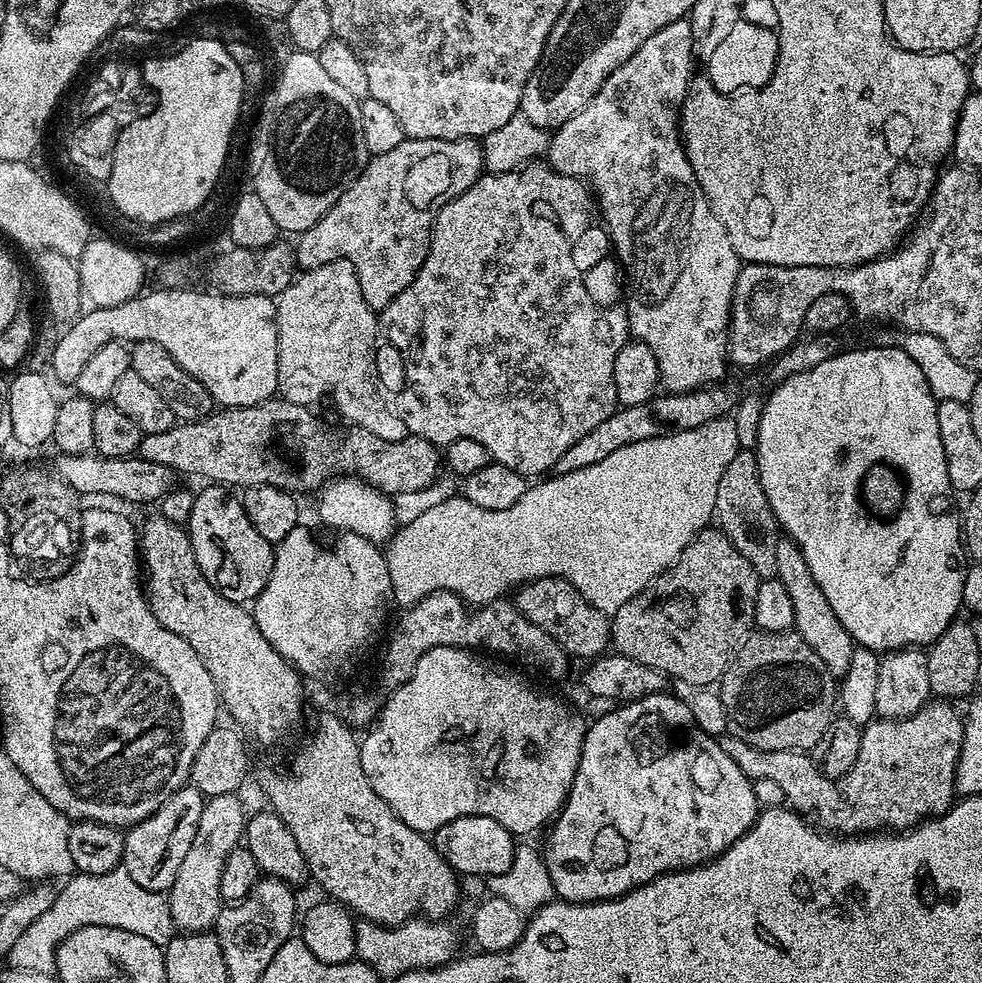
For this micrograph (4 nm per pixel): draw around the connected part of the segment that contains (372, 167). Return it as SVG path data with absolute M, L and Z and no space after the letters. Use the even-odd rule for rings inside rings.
M476 138L467 140L410 140L405 139L394 150L371 157L358 174L358 178L334 202L334 206L310 230L299 233L294 251L296 263L301 269L317 268L335 260L345 260L354 266L358 282L362 286L362 298L374 309L379 310L391 302L410 282L426 262L430 250L432 227L440 208L446 206L458 194L462 194L484 172L484 150Z

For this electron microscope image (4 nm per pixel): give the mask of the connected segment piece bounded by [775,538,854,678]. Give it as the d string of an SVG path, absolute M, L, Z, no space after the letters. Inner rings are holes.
M787 538L777 539L776 545L778 570L775 579L784 583L786 594L790 594L794 602L795 632L804 639L806 646L810 646L810 650L814 650L814 654L818 654L818 658L822 658L826 670L830 670L833 678L844 676L846 666L850 666L852 657L854 647L852 636L846 630L846 626L838 622L838 614L834 614L830 602L826 602L826 594L822 594L822 586L814 582L814 574L810 574L810 566L806 566L806 560L802 558L802 550L798 550L796 543Z

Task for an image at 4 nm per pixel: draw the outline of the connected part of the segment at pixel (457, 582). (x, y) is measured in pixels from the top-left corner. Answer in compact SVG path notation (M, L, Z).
M731 418L712 420L709 424L698 426L695 435L700 436L700 480L696 477L695 470L692 469L691 454L680 452L679 446L676 445L678 443L677 437L655 436L654 438L646 438L646 442L633 442L630 446L622 446L622 450L614 450L614 454L602 458L602 462L594 462L594 466L586 466L586 470L574 470L570 474L562 474L561 476L553 475L551 478L544 478L533 483L526 490L526 494L522 494L522 498L518 498L518 502L514 502L514 506L510 506L510 510L482 510L482 506L474 506L474 502L470 502L464 495L455 494L448 501L431 507L426 514L419 515L414 522L403 525L396 535L388 541L386 555L390 570L390 582L392 583L391 599L395 603L397 600L400 606L411 606L432 592L441 591L453 592L468 606L483 606L503 597L508 584L523 586L534 580L559 578L570 582L570 586L574 586L578 590L578 594L582 594L582 598L586 598L586 602L593 604L598 611L605 614L615 614L619 608L626 606L626 602L630 602L630 598L634 598L647 584L652 583L656 577L662 575L678 559L682 550L686 550L688 543L703 528L707 528L713 523L716 514L716 499L718 498L718 482L722 482L722 474L726 470L726 466L730 462L734 462L734 458L742 449L738 442L738 430Z

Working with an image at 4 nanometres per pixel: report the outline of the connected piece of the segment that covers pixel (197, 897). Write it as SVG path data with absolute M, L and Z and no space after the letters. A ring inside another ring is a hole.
M231 792L205 799L194 842L190 842L186 859L182 866L178 866L178 878L174 878L172 887L166 893L172 920L181 933L207 932L215 925L222 907L222 866L226 866L226 858L230 858L244 838L246 811L240 798L237 793Z

